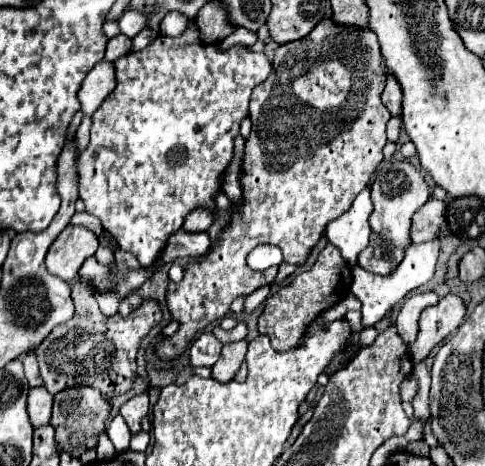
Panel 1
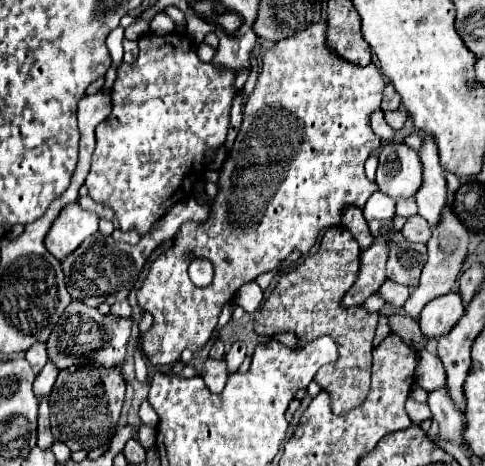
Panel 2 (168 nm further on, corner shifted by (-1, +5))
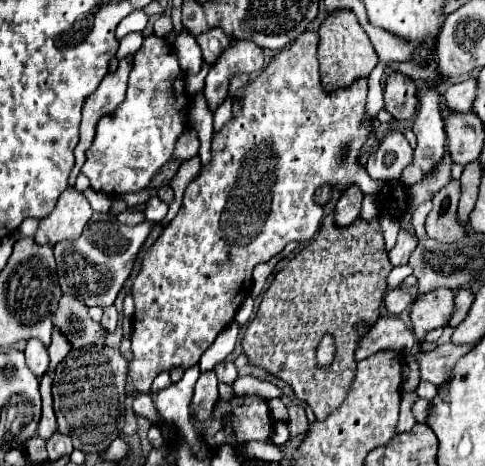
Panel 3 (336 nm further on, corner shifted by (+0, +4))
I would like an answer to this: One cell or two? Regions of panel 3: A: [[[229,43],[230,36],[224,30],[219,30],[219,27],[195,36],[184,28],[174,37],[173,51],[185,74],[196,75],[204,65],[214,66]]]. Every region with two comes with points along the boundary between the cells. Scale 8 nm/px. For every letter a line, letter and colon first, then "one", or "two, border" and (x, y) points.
A: two, border (195, 36), (195, 41), (200, 49), (204, 64)

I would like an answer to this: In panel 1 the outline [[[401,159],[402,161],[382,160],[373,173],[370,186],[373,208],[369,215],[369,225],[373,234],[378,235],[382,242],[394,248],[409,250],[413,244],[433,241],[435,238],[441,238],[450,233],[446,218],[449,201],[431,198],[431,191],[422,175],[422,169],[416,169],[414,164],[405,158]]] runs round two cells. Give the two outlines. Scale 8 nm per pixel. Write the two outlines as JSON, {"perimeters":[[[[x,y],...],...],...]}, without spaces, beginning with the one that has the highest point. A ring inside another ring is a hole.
{"perimeters":[[[[405,158],[402,161],[380,162],[371,180],[372,212],[369,215],[369,225],[373,234],[378,235],[387,245],[409,250],[413,246],[413,217],[428,202],[431,191],[422,175],[422,169],[416,169],[414,164]]],[[[429,198],[413,217],[413,244],[426,243],[441,238],[449,232],[446,211],[448,200]]]]}

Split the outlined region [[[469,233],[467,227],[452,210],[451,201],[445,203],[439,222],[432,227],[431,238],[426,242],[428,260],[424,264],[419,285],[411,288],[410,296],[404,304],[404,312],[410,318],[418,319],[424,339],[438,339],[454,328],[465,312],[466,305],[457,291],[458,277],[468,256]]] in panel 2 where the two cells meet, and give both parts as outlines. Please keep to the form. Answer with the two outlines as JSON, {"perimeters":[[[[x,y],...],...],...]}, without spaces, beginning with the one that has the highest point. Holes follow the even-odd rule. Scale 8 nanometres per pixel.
{"perimeters":[[[[451,201],[445,203],[443,211],[440,213],[439,222],[432,227],[431,238],[426,242],[428,247],[428,260],[424,264],[419,285],[411,288],[410,296],[404,304],[404,312],[410,318],[416,318],[421,314],[421,309],[443,294],[454,291],[457,288],[458,277],[462,274],[462,266],[468,256],[467,247],[469,246],[469,233],[467,227],[452,210]]],[[[457,289],[427,303],[418,317],[424,339],[438,339],[448,334],[463,316],[465,308]]]]}

